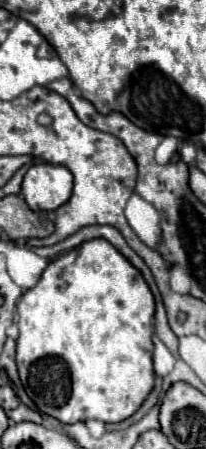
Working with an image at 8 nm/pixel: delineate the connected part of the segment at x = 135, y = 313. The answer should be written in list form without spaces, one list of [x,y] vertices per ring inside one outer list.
[[[91,239],[85,241],[81,247],[57,257],[55,261],[49,261],[49,265],[45,267],[41,279],[37,281],[35,287],[31,287],[29,291],[25,291],[21,295],[21,299],[17,301],[17,327],[19,327],[19,339],[17,339],[17,367],[19,367],[19,377],[21,383],[27,391],[27,395],[35,401],[37,409],[45,415],[51,415],[55,419],[59,419],[61,423],[77,423],[77,421],[87,421],[87,419],[99,419],[103,423],[117,423],[123,421],[127,417],[131,417],[141,403],[145,401],[145,397],[149,395],[149,391],[153,389],[153,381],[155,381],[155,373],[153,373],[153,363],[151,363],[151,355],[153,355],[153,317],[155,317],[155,301],[153,301],[153,293],[147,287],[143,275],[139,273],[139,269],[135,269],[127,257],[123,257],[107,239]]]

